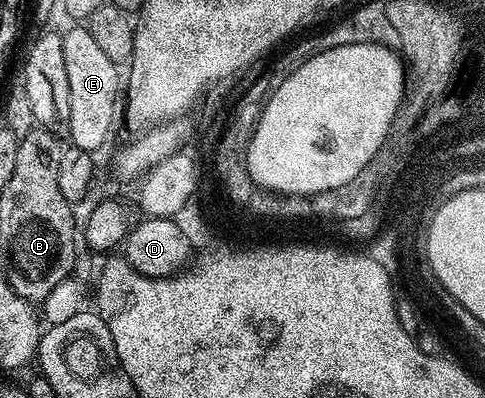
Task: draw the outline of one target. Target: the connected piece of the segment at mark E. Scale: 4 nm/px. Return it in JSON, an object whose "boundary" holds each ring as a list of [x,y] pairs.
{"boundary":[[[74,24],[70,31],[62,34],[64,44],[64,69],[68,71],[68,120],[66,130],[70,139],[69,145],[84,148],[91,152],[98,149],[110,138],[110,129],[114,126],[114,117],[120,114],[120,74],[119,63],[108,60],[107,54],[96,45],[89,28],[82,24]]]}

